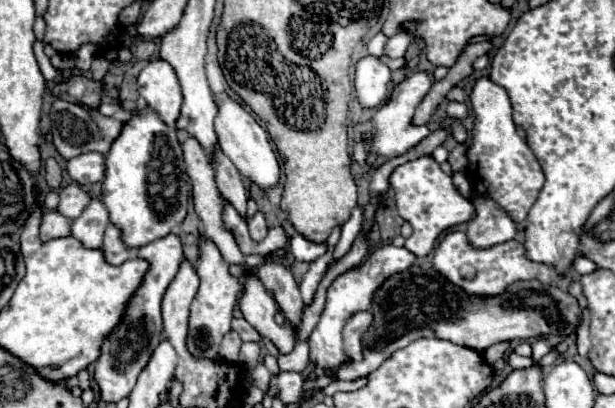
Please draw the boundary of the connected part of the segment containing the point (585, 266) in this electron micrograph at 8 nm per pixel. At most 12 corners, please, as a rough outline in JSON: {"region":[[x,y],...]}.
{"region":[[584,255],[574,261],[580,275],[598,269],[592,259]]}

